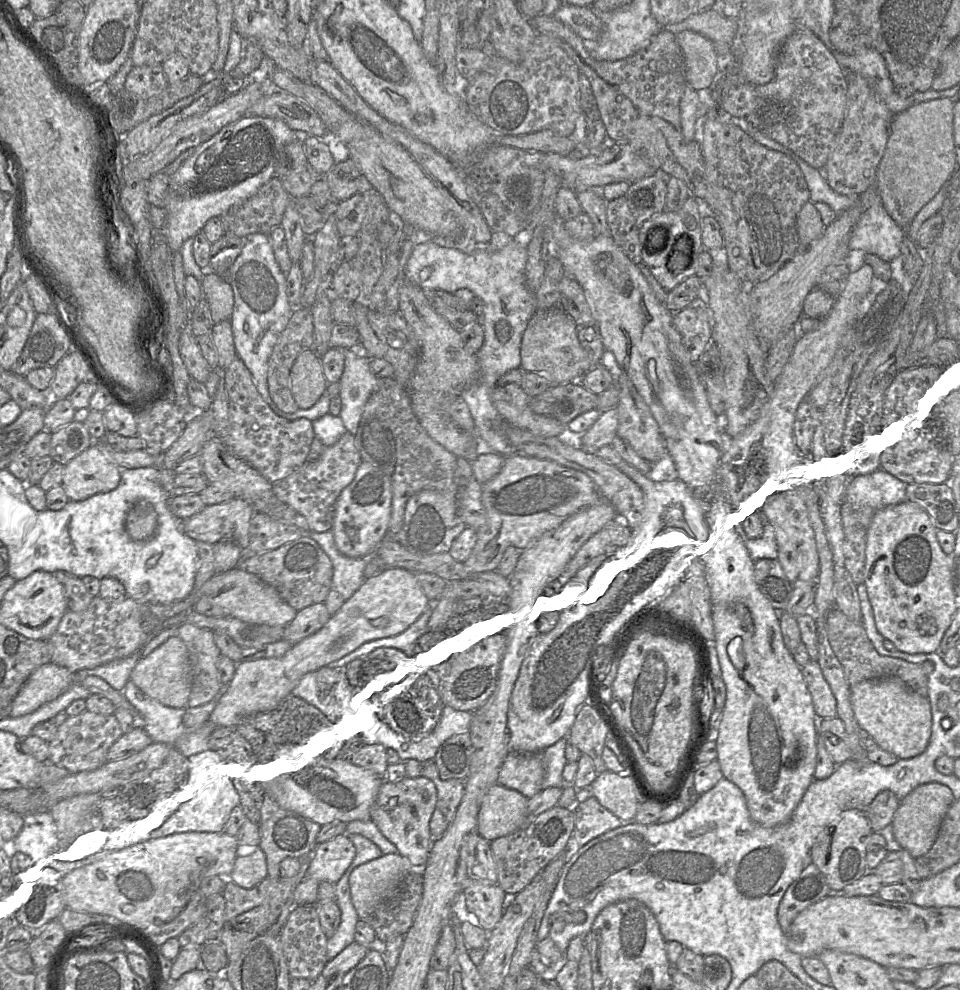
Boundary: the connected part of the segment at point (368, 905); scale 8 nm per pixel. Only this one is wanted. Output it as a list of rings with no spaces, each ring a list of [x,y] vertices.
[[[399,853],[386,854],[356,867],[349,876],[352,904],[361,920],[369,919],[381,906],[392,900],[400,890],[403,879],[414,870],[409,859]]]

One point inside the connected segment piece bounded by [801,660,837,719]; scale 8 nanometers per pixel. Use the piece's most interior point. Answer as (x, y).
(824, 702)

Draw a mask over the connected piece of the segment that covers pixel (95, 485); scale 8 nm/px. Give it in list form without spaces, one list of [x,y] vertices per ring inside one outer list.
[[[94,442],[64,466],[61,486],[70,501],[83,501],[116,489],[121,474],[121,468],[109,461]]]

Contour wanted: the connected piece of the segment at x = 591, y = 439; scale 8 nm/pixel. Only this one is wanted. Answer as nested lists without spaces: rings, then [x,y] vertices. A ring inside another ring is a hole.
[[[610,409],[601,413],[595,424],[582,436],[582,449],[595,454],[599,449],[612,446],[617,436],[617,409]]]

